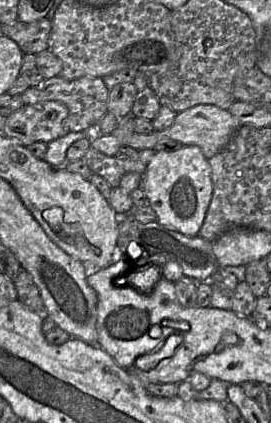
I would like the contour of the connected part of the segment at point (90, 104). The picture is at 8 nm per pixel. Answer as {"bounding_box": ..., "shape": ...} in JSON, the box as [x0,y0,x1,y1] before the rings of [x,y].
{"bounding_box":[21,75,108,132],"shape":[[[58,75],[44,79],[38,85],[29,86],[21,94],[24,105],[34,105],[44,101],[59,101],[68,109],[68,128],[71,132],[82,132],[96,126],[102,117],[108,112],[108,93],[101,77],[84,76],[73,80],[67,80]]]}

